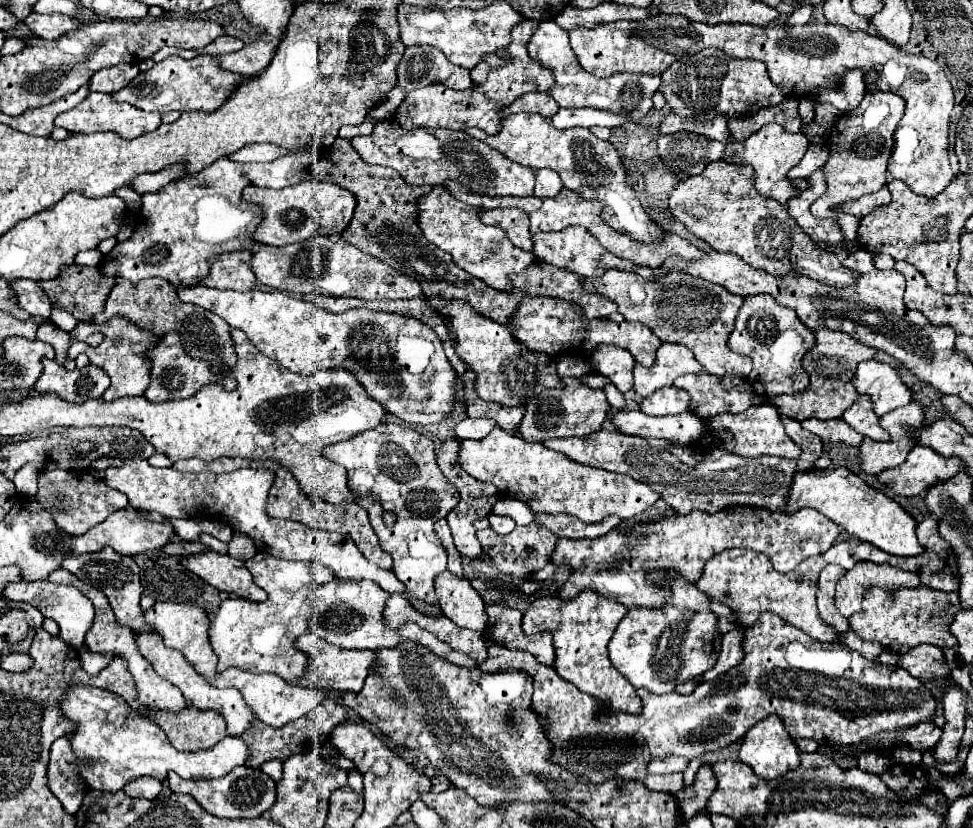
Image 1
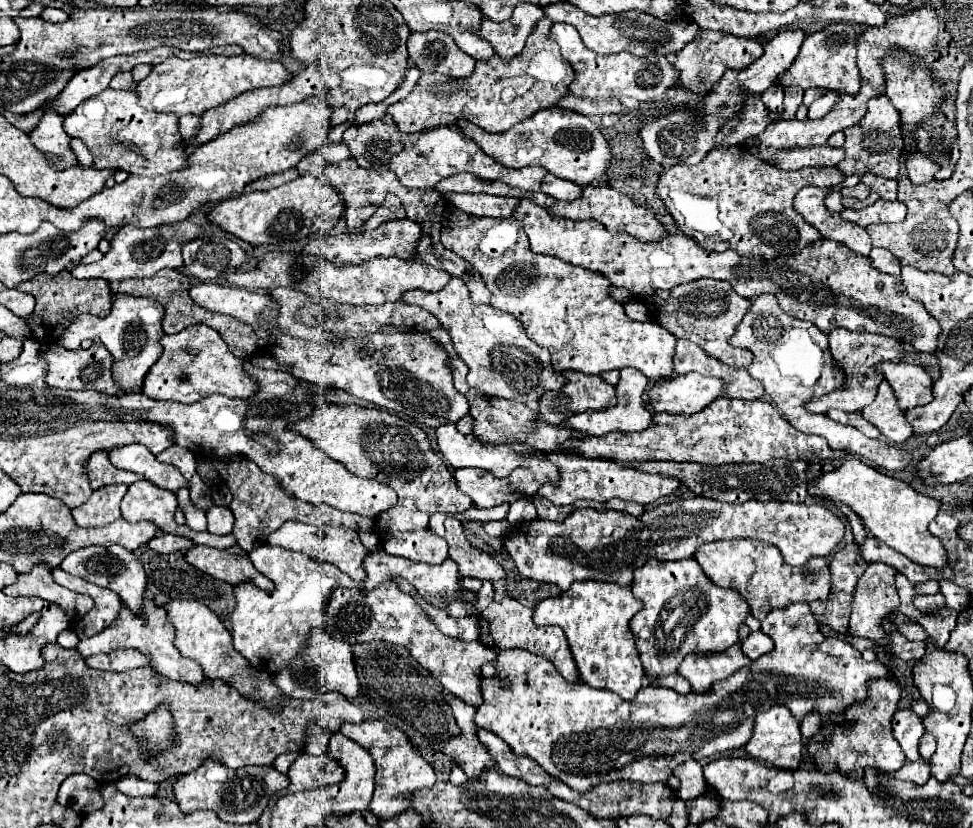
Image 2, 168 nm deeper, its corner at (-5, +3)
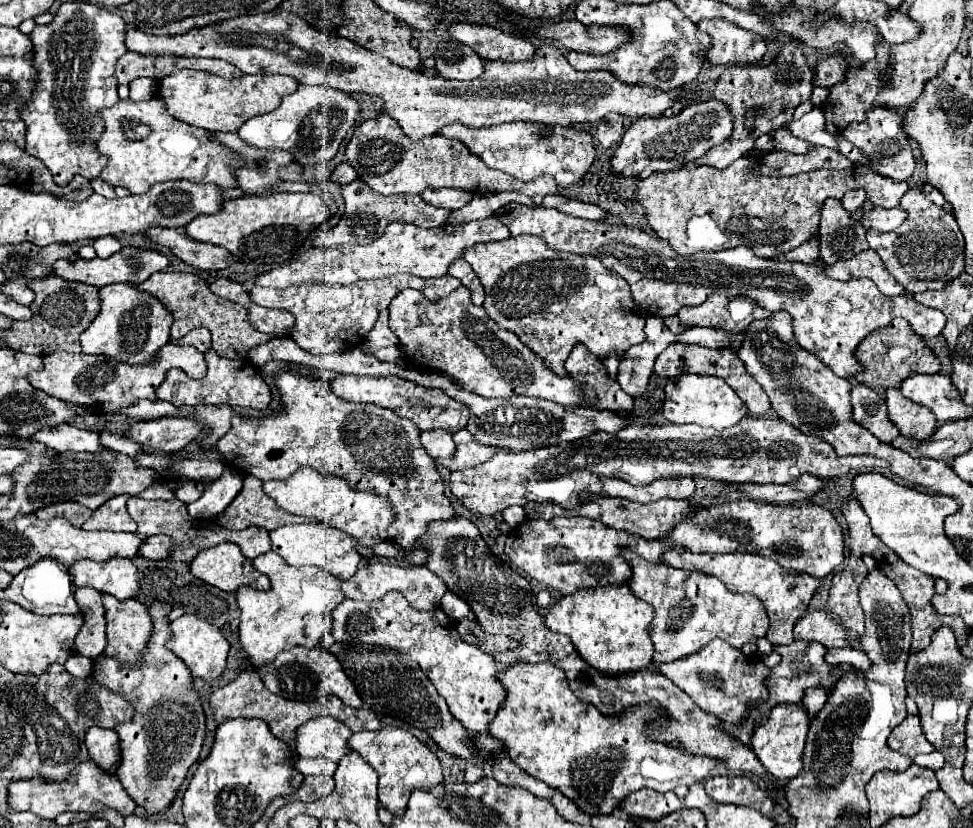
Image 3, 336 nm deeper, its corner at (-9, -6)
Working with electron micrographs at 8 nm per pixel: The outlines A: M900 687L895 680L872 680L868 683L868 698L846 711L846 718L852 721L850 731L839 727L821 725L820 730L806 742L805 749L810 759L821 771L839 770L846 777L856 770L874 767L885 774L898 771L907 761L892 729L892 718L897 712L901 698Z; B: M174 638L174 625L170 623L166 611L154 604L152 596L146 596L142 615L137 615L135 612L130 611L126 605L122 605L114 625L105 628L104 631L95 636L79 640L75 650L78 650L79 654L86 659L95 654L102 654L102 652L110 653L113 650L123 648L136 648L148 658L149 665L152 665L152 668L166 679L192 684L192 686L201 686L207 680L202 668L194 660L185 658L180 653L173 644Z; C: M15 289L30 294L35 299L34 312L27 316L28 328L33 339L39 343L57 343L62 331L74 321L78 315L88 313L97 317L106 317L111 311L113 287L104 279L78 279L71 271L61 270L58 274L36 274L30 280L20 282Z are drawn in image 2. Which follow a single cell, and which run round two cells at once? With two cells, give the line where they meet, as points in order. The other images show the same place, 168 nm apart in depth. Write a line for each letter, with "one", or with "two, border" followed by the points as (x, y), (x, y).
A: one
B: one
C: one

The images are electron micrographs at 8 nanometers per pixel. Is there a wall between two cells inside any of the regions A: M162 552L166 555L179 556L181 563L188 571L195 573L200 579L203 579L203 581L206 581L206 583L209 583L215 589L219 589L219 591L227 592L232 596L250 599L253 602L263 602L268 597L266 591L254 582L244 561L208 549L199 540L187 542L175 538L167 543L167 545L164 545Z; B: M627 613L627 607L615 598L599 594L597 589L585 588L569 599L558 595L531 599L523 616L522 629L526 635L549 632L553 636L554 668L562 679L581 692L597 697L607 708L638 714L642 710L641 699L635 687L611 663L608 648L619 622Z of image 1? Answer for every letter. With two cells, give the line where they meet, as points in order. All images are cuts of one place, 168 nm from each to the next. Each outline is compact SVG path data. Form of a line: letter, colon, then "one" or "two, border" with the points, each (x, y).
A: two, border (208, 549), (186, 554), (180, 558)
B: one

